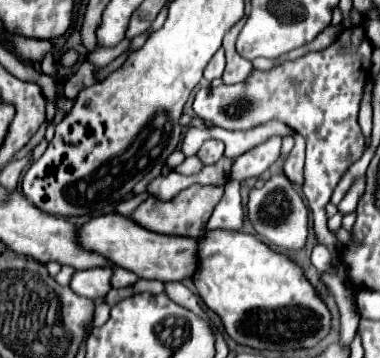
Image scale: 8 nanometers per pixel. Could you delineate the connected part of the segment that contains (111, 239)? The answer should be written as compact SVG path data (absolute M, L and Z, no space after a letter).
M108 213L90 219L80 231L86 247L94 247L100 255L106 255L106 259L110 259L114 265L134 271L140 279L158 279L164 283L184 281L192 279L196 271L194 267L198 267L198 239L152 233L118 213Z

